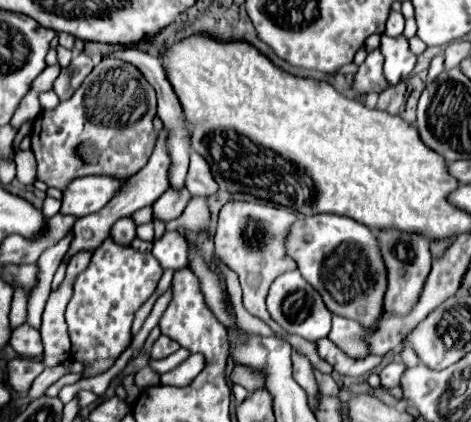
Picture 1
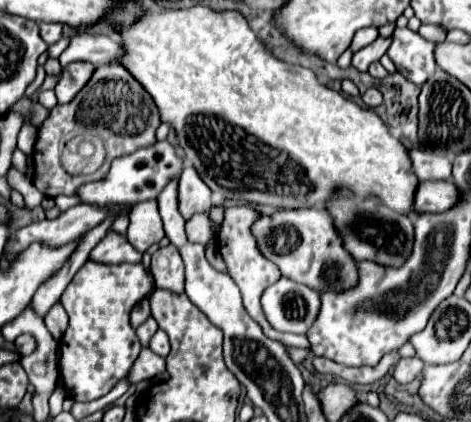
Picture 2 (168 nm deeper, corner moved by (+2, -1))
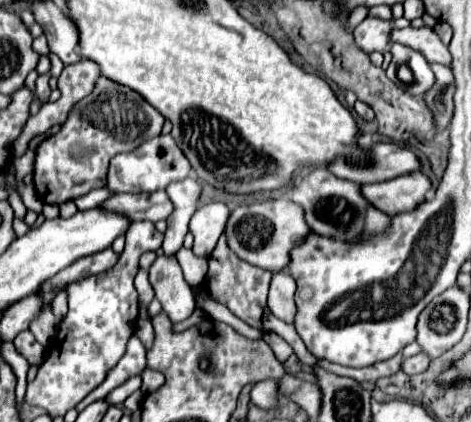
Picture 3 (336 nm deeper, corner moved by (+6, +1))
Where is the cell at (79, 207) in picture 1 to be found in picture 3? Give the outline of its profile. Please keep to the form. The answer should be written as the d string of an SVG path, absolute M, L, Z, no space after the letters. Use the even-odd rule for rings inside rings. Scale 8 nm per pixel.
M156 136L150 142L144 142L132 152L122 152L116 154L110 160L108 166L108 176L106 176L106 188L114 194L136 194L136 192L156 192L156 190L166 190L168 184L184 180L190 174L190 164L182 150L178 150L176 142L172 136Z

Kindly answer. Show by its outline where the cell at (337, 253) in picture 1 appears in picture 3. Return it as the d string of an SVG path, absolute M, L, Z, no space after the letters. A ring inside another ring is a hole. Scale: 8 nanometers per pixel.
M270 200L256 202L250 206L238 206L228 222L226 234L230 248L246 262L266 268L270 272L280 272L290 264L290 252L294 246L302 244L310 236L310 226L304 218L304 208L292 200Z

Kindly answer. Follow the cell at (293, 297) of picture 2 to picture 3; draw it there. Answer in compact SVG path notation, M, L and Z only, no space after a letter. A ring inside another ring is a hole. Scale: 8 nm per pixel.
M276 272L270 282L270 292L268 292L268 308L270 312L284 320L286 324L294 324L296 318L296 282L288 272Z

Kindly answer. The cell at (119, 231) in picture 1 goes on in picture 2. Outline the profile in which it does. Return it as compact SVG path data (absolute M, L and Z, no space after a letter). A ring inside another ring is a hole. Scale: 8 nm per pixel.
M108 232L90 252L90 260L100 262L100 264L138 264L142 262L142 252L138 252L122 234Z

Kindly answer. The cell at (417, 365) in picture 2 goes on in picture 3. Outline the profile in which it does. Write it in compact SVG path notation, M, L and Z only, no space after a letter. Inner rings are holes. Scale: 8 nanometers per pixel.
M420 352L420 354L412 356L412 358L404 358L402 372L404 374L420 374L420 372L424 372L428 368L428 364L430 364L430 358L424 352Z

